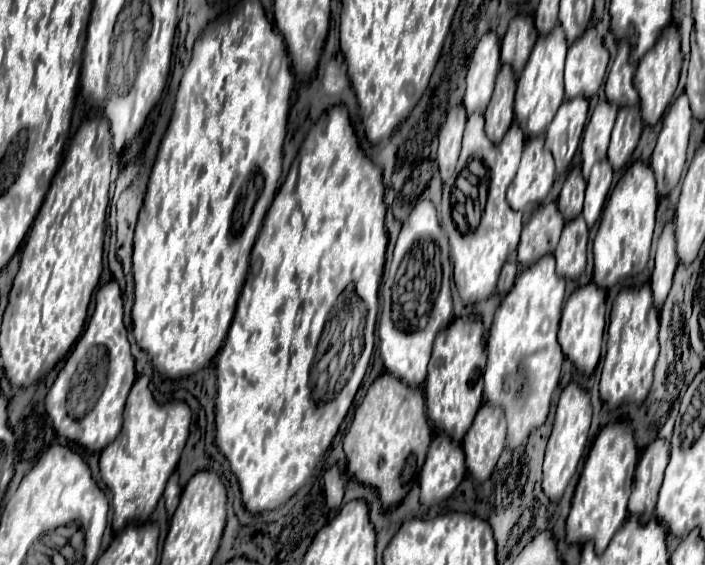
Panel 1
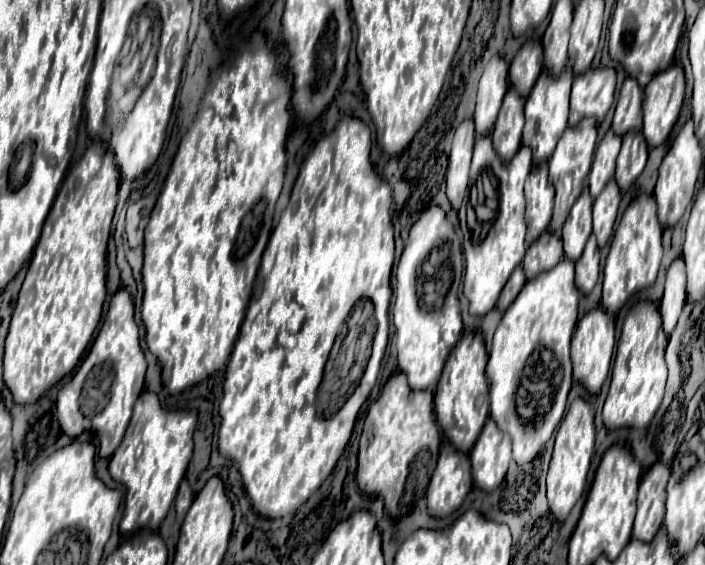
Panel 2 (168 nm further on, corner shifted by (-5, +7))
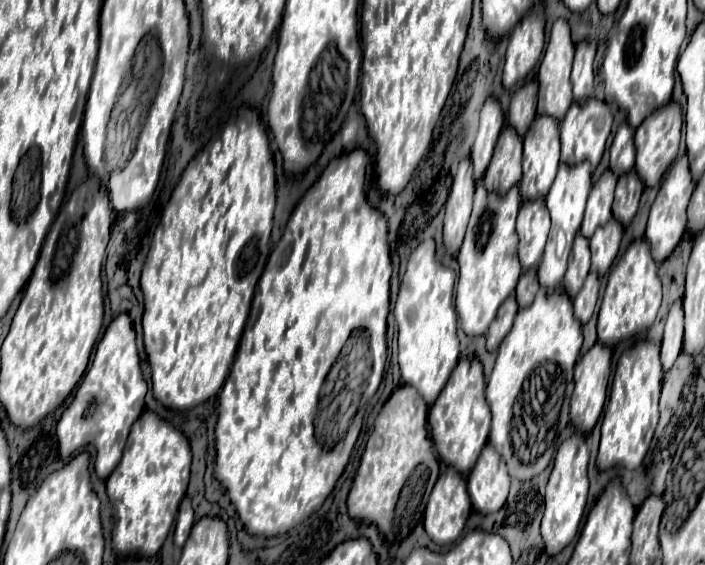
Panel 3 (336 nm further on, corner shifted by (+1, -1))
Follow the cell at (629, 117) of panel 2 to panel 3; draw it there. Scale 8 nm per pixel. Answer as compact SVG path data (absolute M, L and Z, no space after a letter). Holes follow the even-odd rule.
M622 123L610 147L610 169L616 177L622 177L634 169L634 153L634 129L628 123Z

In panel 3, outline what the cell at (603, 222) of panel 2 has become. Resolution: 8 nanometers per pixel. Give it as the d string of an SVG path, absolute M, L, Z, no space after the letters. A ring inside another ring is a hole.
M612 219L608 225L600 227L594 237L590 239L590 251L592 251L592 271L596 271L598 277L606 277L608 269L612 267L618 249L620 249L620 241L622 241L622 225Z

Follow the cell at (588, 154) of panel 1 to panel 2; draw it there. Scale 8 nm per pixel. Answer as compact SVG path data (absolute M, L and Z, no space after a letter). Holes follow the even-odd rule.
M608 129L604 133L604 137L598 141L596 151L594 151L594 161L592 161L592 169L588 175L588 185L590 185L590 195L596 197L602 187L606 185L608 179L614 177L614 165L616 165L616 157L620 151L620 141L618 135L614 135L612 129Z

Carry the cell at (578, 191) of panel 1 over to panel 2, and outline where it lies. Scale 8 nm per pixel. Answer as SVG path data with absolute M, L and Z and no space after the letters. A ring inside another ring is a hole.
M584 187L582 195L576 199L574 207L570 209L570 215L566 217L562 229L564 253L568 259L576 261L580 257L590 233L592 233L592 197L588 193L588 187Z

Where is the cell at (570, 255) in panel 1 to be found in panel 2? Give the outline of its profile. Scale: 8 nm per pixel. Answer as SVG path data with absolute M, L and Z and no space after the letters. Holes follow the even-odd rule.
M590 235L580 259L576 261L576 287L582 293L590 293L592 287L596 285L598 271L600 271L598 263L600 263L600 251L598 251L594 235Z

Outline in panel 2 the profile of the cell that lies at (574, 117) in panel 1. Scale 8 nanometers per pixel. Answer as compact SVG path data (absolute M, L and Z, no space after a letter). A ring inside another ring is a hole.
M582 119L582 123L578 123L578 127L566 127L566 131L562 133L562 139L558 141L558 147L554 151L554 155L550 157L550 181L556 187L556 201L554 201L554 215L552 215L552 223L550 227L554 231L560 231L564 225L564 219L572 207L572 203L576 201L576 197L580 195L590 165L592 165L592 155L594 155L594 147L596 147L596 125L594 119Z

